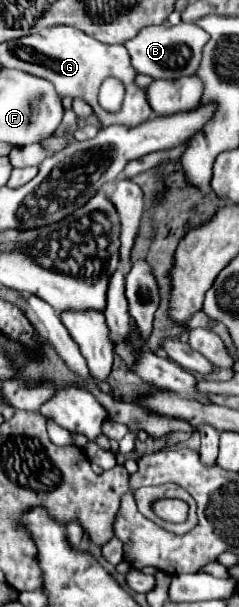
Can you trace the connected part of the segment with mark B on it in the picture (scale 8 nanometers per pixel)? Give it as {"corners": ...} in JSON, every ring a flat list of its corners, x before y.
{"corners":[[193,23,179,25,153,25,145,27,139,35,125,41,125,49,131,57,131,65,137,73,149,75,153,79,179,79,185,75,193,75,197,71,197,63,201,61,201,47,205,45,205,31]]}

